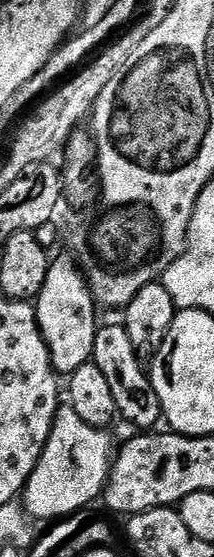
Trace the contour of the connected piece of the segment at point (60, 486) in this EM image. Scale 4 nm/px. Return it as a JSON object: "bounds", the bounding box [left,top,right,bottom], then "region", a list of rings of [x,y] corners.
{"bounds":[23,406,115,518],"region":[[[72,406],[57,407],[57,415],[49,433],[47,444],[35,464],[23,491],[23,505],[30,518],[61,518],[64,514],[76,515],[88,502],[102,497],[105,481],[109,479],[115,442],[109,439],[108,429],[91,428],[75,416]]]}

